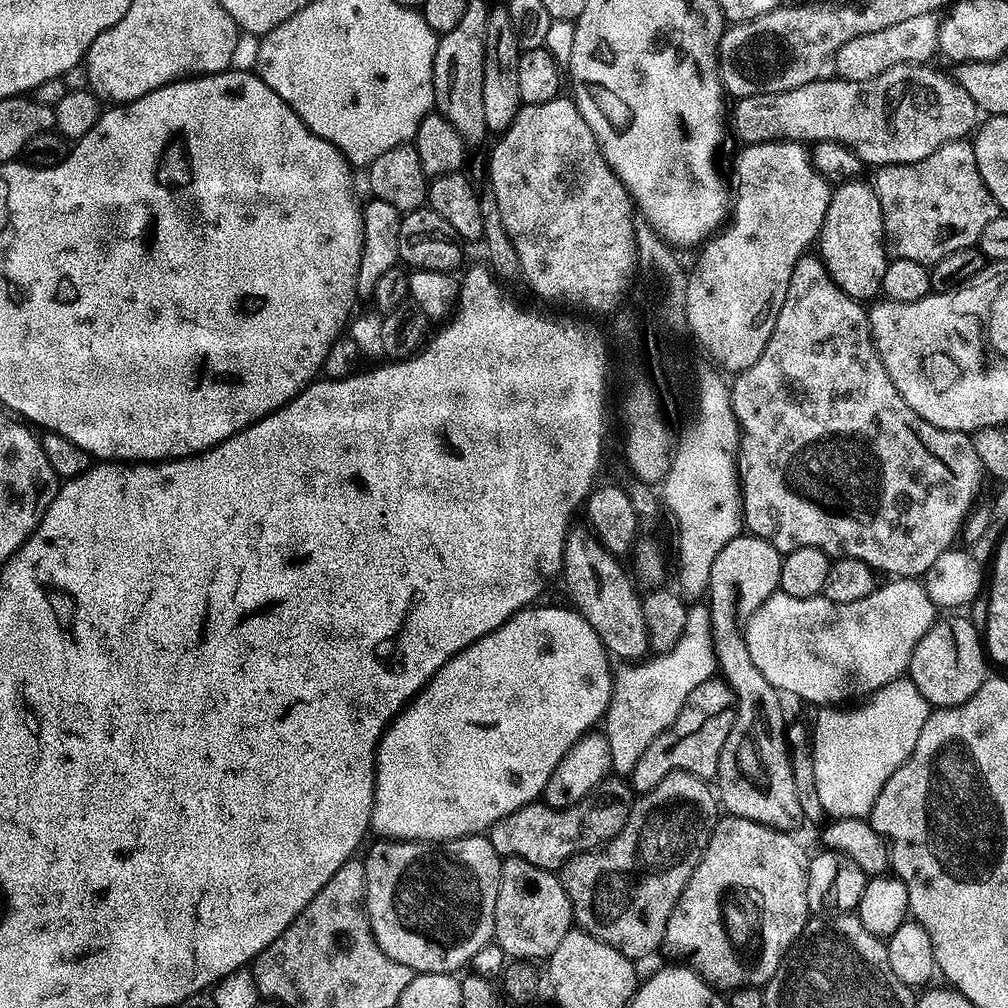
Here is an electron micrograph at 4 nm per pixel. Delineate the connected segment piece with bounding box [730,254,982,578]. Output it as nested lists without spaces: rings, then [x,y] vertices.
[[[805,254],[798,262],[798,266],[794,266],[794,274],[790,278],[790,290],[786,290],[786,302],[782,302],[782,310],[778,310],[778,322],[774,322],[774,334],[770,334],[770,342],[766,342],[766,350],[762,350],[762,358],[758,358],[758,362],[754,362],[754,366],[750,366],[746,371],[735,373],[733,380],[736,381],[731,381],[730,384],[732,409],[736,415],[736,422],[739,425],[740,432],[740,439],[736,450],[736,471],[738,473],[740,495],[742,497],[742,524],[753,536],[772,543],[781,554],[793,552],[799,548],[817,548],[825,552],[830,558],[849,556],[854,560],[861,560],[862,562],[866,562],[869,568],[875,570],[877,573],[883,574],[883,572],[889,572],[887,575],[892,578],[923,577],[924,573],[930,570],[930,566],[934,566],[934,561],[938,558],[938,554],[949,551],[955,545],[952,543],[955,542],[956,536],[958,540],[958,535],[961,533],[964,521],[973,509],[974,503],[972,504],[972,498],[980,486],[980,476],[982,477],[978,450],[974,450],[972,436],[967,432],[955,432],[954,430],[946,430],[945,428],[934,426],[930,422],[926,422],[918,414],[914,414],[914,410],[910,410],[910,406],[906,406],[906,398],[902,398],[902,394],[898,394],[898,386],[894,386],[894,382],[890,382],[890,374],[886,374],[886,366],[882,366],[880,356],[876,352],[876,345],[872,342],[872,327],[868,321],[868,308],[861,301],[850,299],[837,287],[836,283],[828,277],[826,266],[819,255]]]

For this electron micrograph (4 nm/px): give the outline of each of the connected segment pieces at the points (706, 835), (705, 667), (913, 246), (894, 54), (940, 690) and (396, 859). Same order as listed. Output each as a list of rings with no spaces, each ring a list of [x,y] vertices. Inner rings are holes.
[[[671,772],[666,778],[662,778],[662,782],[658,782],[658,786],[654,786],[654,790],[637,795],[636,805],[631,805],[628,813],[628,821],[619,825],[615,836],[609,839],[608,843],[603,845],[599,850],[590,852],[581,852],[578,856],[573,856],[562,869],[562,879],[564,881],[564,889],[572,903],[572,914],[575,923],[579,925],[583,931],[588,932],[594,938],[598,938],[602,942],[606,942],[610,946],[614,946],[614,950],[618,950],[622,955],[627,956],[633,962],[640,962],[643,956],[648,956],[656,947],[664,944],[664,935],[670,918],[678,898],[682,894],[682,890],[690,882],[690,878],[694,874],[694,870],[699,866],[700,860],[704,856],[706,846],[712,837],[712,830],[716,826],[718,819],[718,800],[714,795],[713,789],[709,785],[698,779],[694,774],[689,772]]]
[[[696,602],[689,607],[686,630],[682,630],[682,638],[678,638],[678,646],[674,646],[674,650],[653,655],[648,661],[635,666],[624,662],[615,669],[614,695],[602,721],[602,735],[610,746],[612,772],[615,775],[627,777],[632,773],[634,766],[638,766],[638,758],[646,754],[646,746],[650,746],[658,734],[672,727],[686,698],[690,698],[702,682],[717,675],[708,607],[704,602]]]
[[[967,139],[955,140],[934,150],[930,158],[922,158],[913,164],[885,164],[877,167],[875,172],[874,187],[878,202],[882,206],[884,239],[887,247],[899,259],[929,266],[937,264],[954,250],[976,246],[982,230],[994,221],[996,216],[1001,215],[998,202],[990,194],[978,170],[974,150]]]
[[[937,13],[918,14],[918,18],[906,18],[906,22],[898,22],[898,26],[886,26],[886,30],[877,30],[875,34],[862,34],[862,38],[850,38],[846,46],[842,46],[834,57],[836,64],[835,75],[841,80],[869,80],[886,70],[890,70],[899,64],[923,64],[927,65],[933,55],[937,55],[940,43],[940,20]]]
[[[963,615],[949,616],[952,616],[949,620],[937,619],[930,631],[920,639],[906,673],[907,679],[918,686],[918,694],[922,694],[933,709],[953,708],[966,703],[990,676],[981,629],[963,620],[960,617]]]
[[[477,834],[463,836],[457,840],[442,840],[429,842],[426,840],[393,840],[391,838],[377,839],[377,844],[369,850],[368,856],[363,857],[364,869],[366,870],[366,894],[364,899],[368,910],[368,921],[372,927],[374,938],[378,946],[394,962],[402,962],[402,966],[411,968],[413,973],[421,972],[446,972],[449,974],[459,973],[459,968],[471,965],[473,958],[495,937],[494,922],[496,921],[496,903],[498,902],[498,888],[500,886],[500,866],[502,857],[494,850],[494,846],[488,840],[487,835]]]

